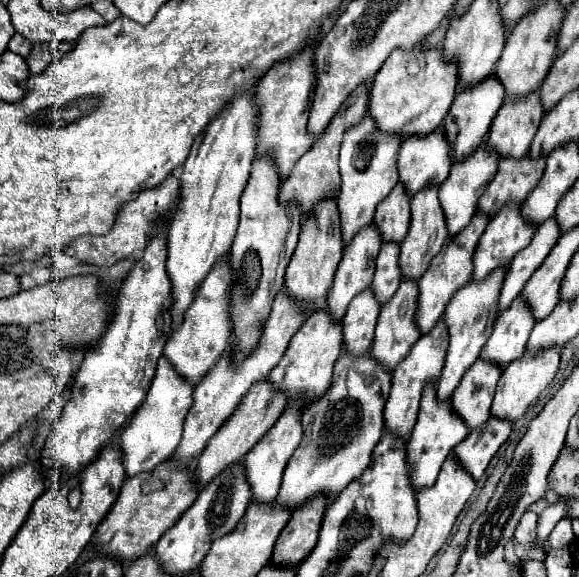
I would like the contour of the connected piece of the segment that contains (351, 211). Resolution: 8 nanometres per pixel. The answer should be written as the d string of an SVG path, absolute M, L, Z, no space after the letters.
M367 114L343 136L339 158L341 190L337 196L337 204L341 212L341 230L345 244L357 234L357 230L371 222L377 204L387 198L391 188L397 184L399 178L395 174L395 158L399 154L399 142L403 142L399 134L379 134L379 130L375 130L375 122L371 122Z

